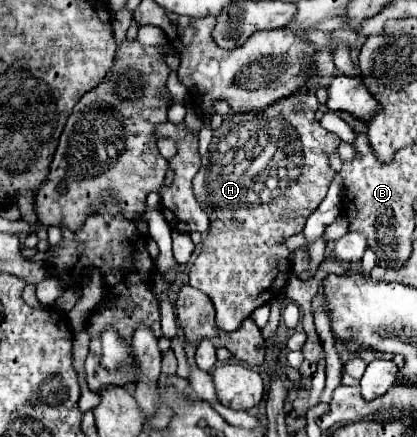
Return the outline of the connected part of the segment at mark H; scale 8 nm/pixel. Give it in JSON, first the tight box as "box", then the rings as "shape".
{"box":[189,101,341,331],"shape":[[[281,101],[273,103],[271,107],[263,109],[263,111],[249,111],[249,113],[237,113],[237,115],[231,115],[223,121],[223,125],[213,133],[213,139],[209,143],[209,153],[203,157],[203,163],[201,163],[201,169],[199,173],[195,175],[193,179],[193,189],[195,189],[195,197],[197,201],[201,203],[201,207],[207,211],[209,219],[211,219],[211,225],[209,225],[209,231],[207,231],[207,237],[201,241],[201,247],[199,247],[199,255],[197,259],[193,261],[191,269],[189,269],[189,285],[207,293],[217,309],[217,325],[219,329],[223,331],[235,331],[239,329],[239,325],[261,305],[273,301],[275,297],[279,297],[291,277],[291,267],[289,267],[289,257],[287,257],[287,247],[281,245],[281,239],[283,237],[289,237],[289,235],[295,235],[295,233],[301,233],[303,227],[305,227],[305,221],[307,217],[319,207],[319,203],[325,199],[327,195],[327,189],[329,185],[333,183],[335,179],[335,171],[329,167],[327,163],[327,155],[331,151],[335,151],[341,143],[341,137],[337,133],[331,133],[327,129],[321,127],[321,123],[313,117],[313,113],[317,111],[317,105],[301,105],[299,111],[289,111],[289,105],[285,103],[285,109],[281,109]]]}

